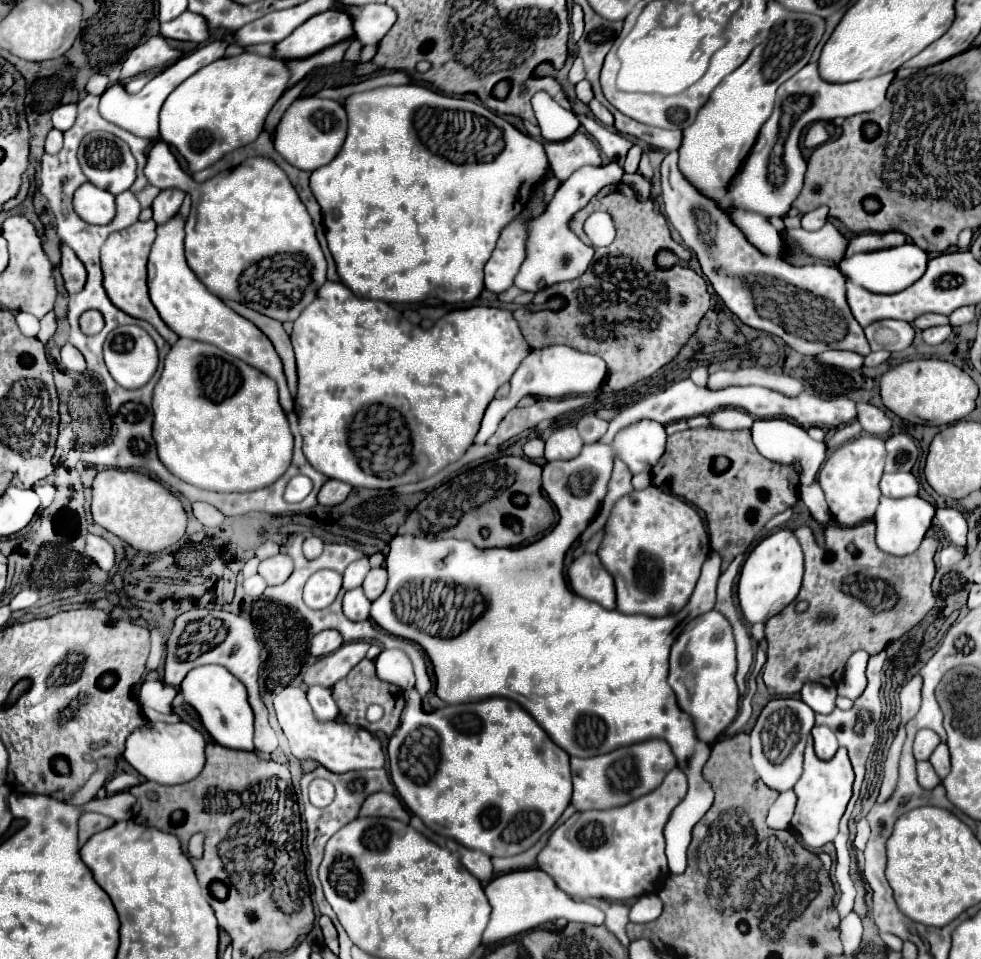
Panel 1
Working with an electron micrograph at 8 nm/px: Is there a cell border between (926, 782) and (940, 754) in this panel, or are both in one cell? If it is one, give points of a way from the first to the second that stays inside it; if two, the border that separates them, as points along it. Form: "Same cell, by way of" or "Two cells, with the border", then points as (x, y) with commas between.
Two cells, with the border (929, 761), (930, 764), (932, 764), (932, 766), (934, 767), (934, 770), (936, 771), (936, 774), (938, 775), (938, 778), (940, 778), (941, 781)

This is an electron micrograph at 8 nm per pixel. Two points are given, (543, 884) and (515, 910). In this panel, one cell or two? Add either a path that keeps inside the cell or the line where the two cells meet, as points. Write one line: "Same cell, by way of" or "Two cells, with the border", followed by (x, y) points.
Same cell, by way of (533, 903)

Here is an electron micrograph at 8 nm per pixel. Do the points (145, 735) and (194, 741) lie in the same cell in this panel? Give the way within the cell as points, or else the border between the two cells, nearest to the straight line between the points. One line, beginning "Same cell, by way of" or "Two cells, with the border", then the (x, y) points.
Same cell, by way of (159, 749)

